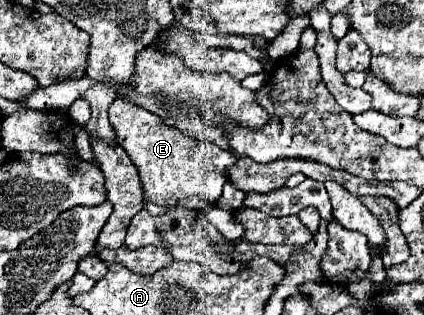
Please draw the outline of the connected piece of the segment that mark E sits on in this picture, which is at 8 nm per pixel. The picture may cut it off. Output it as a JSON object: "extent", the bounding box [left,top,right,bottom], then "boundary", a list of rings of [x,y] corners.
{"extent":[109,99,235,203],"boundary":[[[115,99],[109,107],[109,123],[115,127],[117,143],[127,151],[131,161],[135,163],[143,191],[155,203],[163,203],[163,199],[187,199],[191,195],[199,195],[203,199],[215,201],[221,195],[225,185],[225,169],[235,163],[235,155],[223,151],[207,141],[197,141],[187,135],[181,135],[173,127],[163,125],[163,121],[149,111],[141,111],[129,101]]]}

